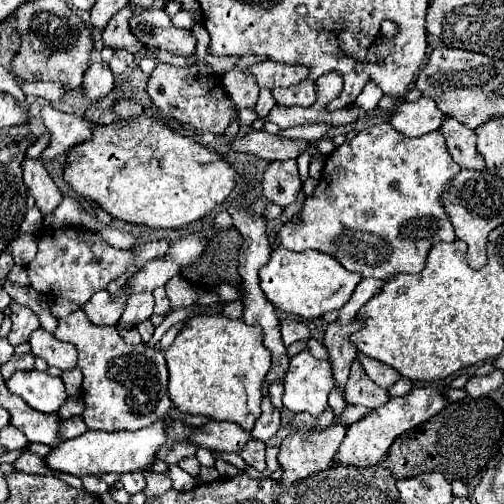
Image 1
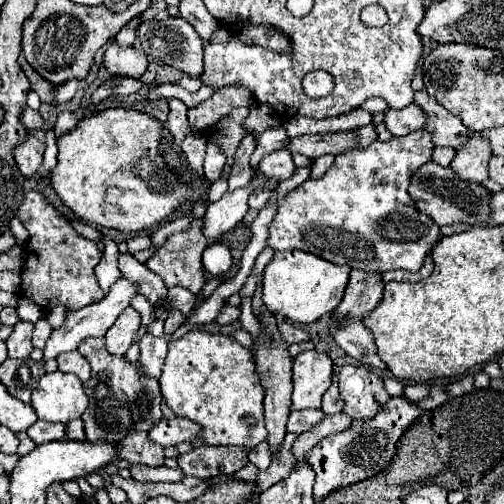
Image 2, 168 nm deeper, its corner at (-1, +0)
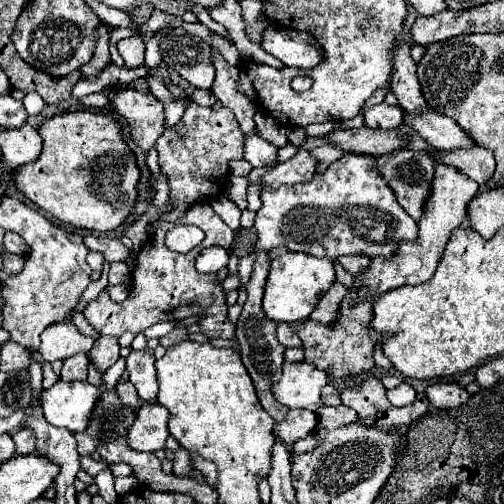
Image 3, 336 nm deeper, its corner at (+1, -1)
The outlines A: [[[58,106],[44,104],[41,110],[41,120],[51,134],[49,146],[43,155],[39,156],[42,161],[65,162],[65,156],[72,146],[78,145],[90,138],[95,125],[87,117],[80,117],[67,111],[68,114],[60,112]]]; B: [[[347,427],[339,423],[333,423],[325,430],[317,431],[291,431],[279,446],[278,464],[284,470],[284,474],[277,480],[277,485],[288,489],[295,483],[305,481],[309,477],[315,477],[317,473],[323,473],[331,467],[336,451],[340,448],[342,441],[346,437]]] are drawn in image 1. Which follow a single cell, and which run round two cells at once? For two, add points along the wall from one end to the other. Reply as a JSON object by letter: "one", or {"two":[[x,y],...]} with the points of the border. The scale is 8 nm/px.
{"A":"one","B":"one"}

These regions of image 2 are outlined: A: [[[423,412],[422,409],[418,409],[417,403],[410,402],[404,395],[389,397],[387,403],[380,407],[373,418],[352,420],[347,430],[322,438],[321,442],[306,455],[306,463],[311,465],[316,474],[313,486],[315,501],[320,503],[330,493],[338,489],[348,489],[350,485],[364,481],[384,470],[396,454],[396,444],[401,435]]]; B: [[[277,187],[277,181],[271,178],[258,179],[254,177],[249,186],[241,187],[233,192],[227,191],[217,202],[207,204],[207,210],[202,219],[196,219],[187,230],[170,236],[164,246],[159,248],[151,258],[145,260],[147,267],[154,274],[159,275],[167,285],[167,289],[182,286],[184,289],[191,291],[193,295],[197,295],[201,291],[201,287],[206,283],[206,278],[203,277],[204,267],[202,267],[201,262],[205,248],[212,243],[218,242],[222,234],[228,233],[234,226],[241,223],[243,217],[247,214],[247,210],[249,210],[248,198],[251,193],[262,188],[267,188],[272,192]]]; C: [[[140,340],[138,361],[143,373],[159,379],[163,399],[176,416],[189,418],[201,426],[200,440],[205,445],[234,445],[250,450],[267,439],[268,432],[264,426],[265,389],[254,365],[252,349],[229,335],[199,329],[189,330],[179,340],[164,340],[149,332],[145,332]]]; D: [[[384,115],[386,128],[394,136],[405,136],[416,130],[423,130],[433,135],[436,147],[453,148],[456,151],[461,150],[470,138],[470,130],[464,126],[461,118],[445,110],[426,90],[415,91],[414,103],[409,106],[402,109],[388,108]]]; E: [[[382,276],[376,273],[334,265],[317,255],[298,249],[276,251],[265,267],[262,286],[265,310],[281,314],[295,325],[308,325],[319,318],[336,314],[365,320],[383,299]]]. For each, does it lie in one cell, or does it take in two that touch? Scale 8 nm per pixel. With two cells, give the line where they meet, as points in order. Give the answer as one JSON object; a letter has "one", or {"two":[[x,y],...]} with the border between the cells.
{"A":"one","B":{"two":[[202,219],[201,233],[211,243]]},"C":{"two":[[168,340],[167,353],[158,378]]},"D":{"two":[[414,103],[424,111],[427,117],[427,122],[424,125],[425,130]]},"E":{"two":[[350,269],[344,293],[340,302],[330,314]]}}

